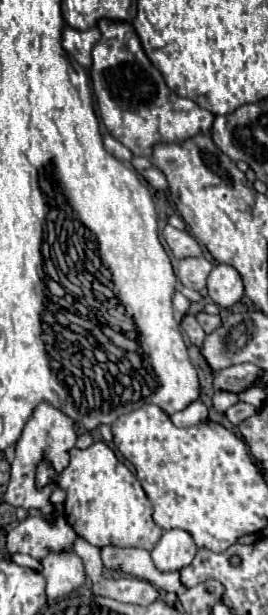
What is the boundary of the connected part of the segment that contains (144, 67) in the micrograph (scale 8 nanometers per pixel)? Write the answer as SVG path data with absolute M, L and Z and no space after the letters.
M102 19L98 29L102 37L92 49L90 79L100 117L110 135L134 155L150 157L156 143L182 143L196 133L210 133L208 125L214 123L214 115L166 87L160 71L144 55L132 23Z

